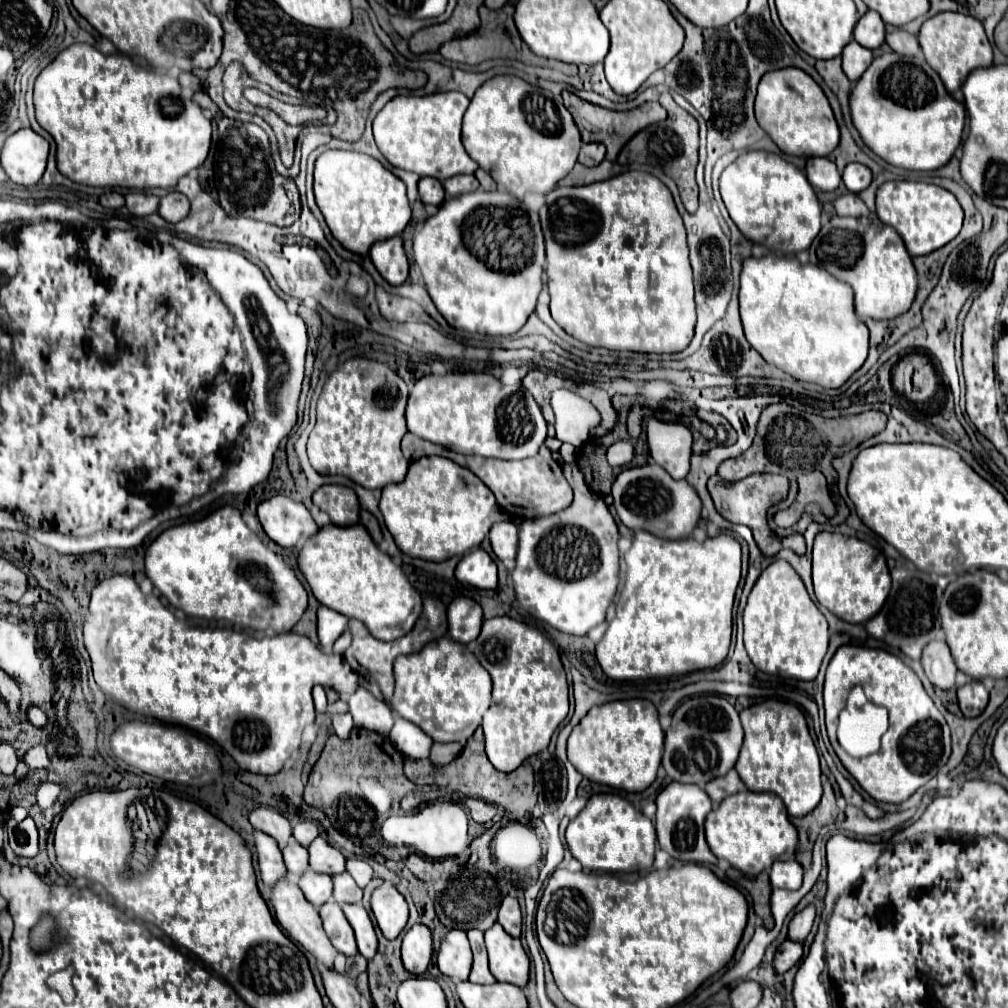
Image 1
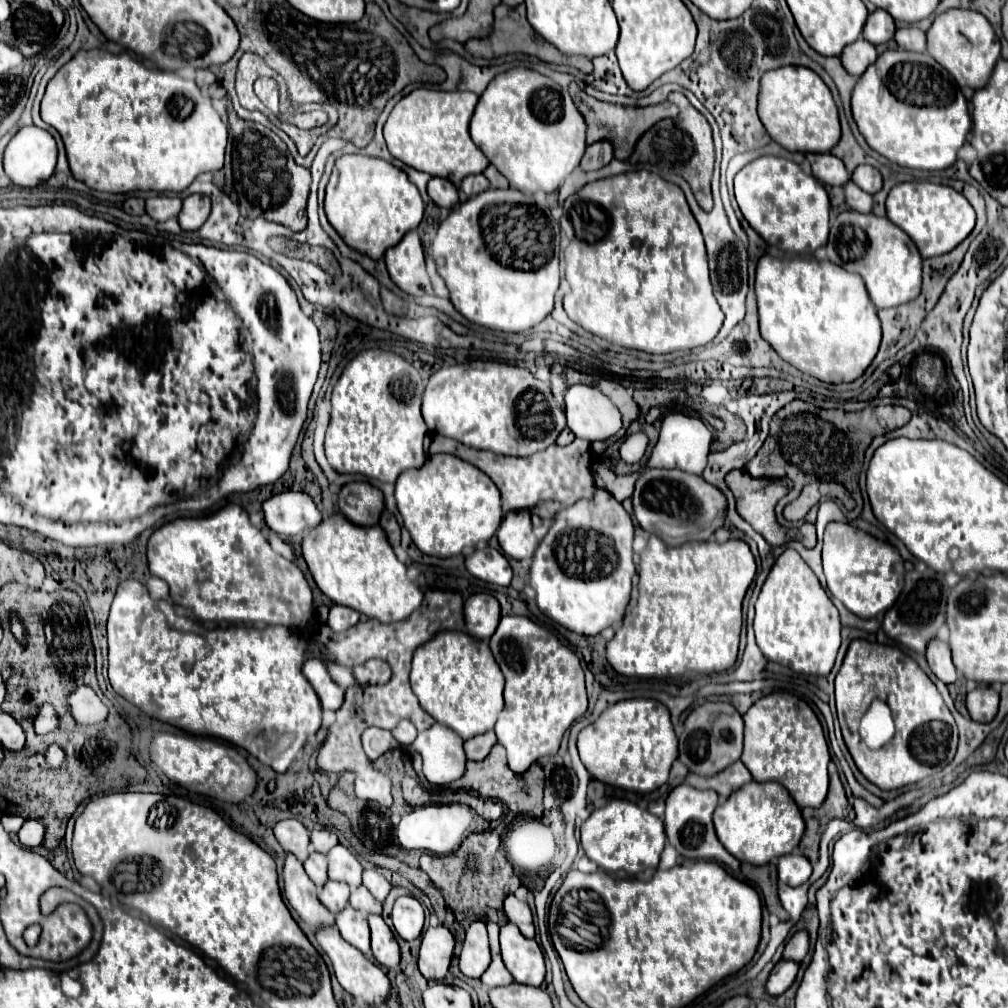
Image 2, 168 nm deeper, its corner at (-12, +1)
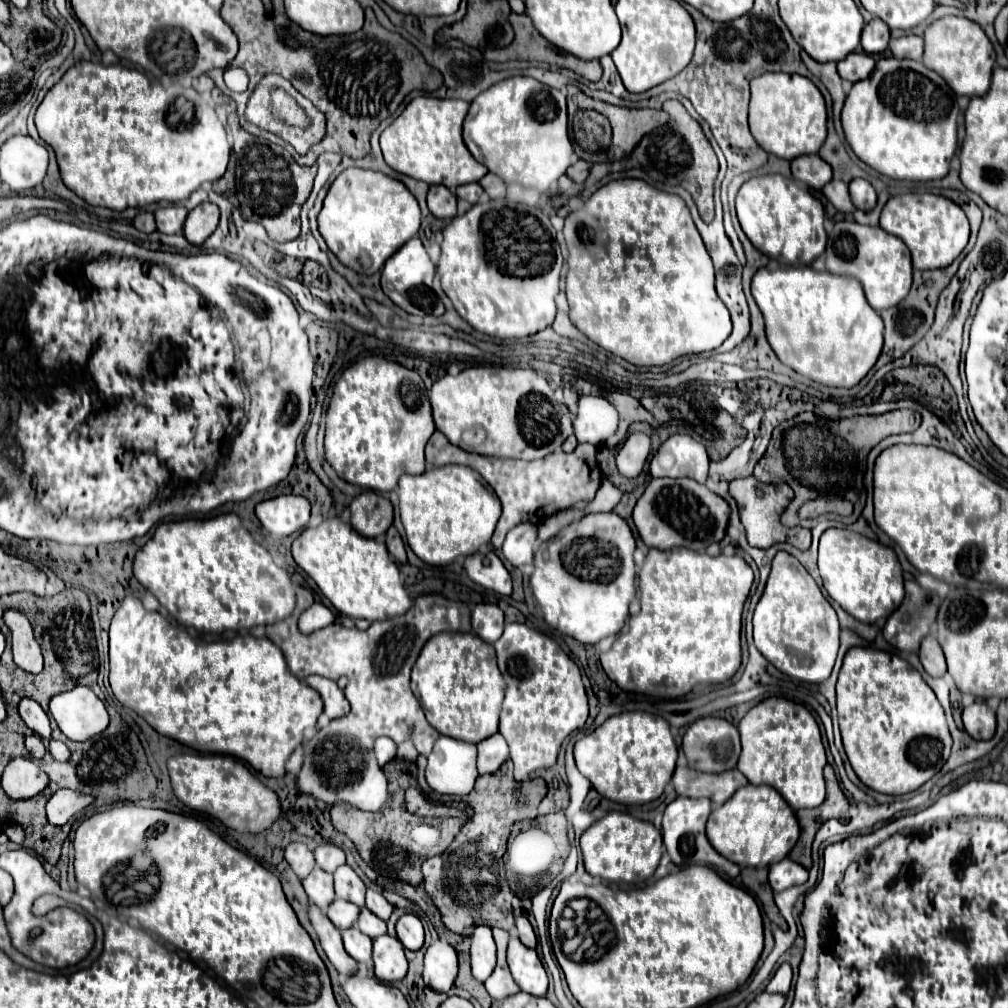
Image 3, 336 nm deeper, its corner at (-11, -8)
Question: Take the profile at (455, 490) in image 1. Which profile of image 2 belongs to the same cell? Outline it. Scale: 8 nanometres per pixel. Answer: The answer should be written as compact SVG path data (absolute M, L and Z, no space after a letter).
M449 454L429 456L427 462L419 470L403 472L395 484L395 500L403 516L403 526L409 530L415 546L423 554L437 556L437 558L451 558L451 556L461 554L463 548L467 546L475 546L481 540L487 542L497 532L503 518L501 496L493 480L489 480L489 476L485 476L473 464L457 456L449 456Z

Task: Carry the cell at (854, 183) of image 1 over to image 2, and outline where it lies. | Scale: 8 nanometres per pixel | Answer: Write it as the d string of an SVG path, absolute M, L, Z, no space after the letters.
M859 166L859 168L853 172L851 180L853 180L861 190L865 190L865 192L869 192L869 194L877 194L877 192L881 190L881 174L879 174L879 170L875 170L873 166Z

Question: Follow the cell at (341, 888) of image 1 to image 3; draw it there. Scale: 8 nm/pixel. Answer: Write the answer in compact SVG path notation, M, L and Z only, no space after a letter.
M362 909L360 919L358 919L358 927L360 927L362 933L366 933L372 939L386 933L386 923L380 921L374 913L368 913L368 909Z

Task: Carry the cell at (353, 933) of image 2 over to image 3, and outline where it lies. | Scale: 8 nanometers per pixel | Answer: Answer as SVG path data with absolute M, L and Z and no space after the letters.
M356 927L342 931L342 939L344 939L346 953L352 959L356 959L362 969L370 971L370 965L372 965L372 939L368 935L360 933L360 929L356 929Z

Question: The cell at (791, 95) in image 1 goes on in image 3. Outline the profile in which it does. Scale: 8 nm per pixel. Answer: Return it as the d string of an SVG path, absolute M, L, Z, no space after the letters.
M764 73L750 83L752 97L750 97L750 111L748 111L748 125L750 133L756 143L766 151L780 159L794 159L808 153L818 153L820 145L826 139L826 103L818 87L802 77L802 75L786 75L786 73Z

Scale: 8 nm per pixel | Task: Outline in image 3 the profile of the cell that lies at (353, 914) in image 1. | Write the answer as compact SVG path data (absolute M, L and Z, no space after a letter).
M384 935L374 939L374 973L384 983L402 981L408 971L404 947L398 939Z

